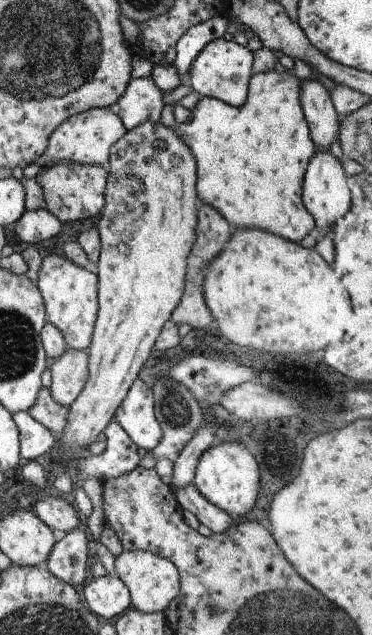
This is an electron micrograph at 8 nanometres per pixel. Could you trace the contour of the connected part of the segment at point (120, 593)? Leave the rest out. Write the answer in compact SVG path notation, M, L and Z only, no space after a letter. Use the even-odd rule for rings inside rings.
M117 575L91 579L80 593L89 608L104 619L114 619L130 607L130 589Z

